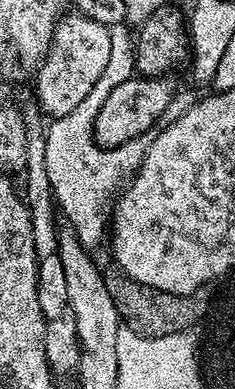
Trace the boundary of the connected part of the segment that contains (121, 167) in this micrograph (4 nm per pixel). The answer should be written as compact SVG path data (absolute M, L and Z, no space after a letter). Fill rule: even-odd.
M101 82L82 98L70 114L55 117L47 125L46 173L59 211L72 223L71 231L89 250L96 250L106 240L106 213L114 197L136 175L148 152L148 140L141 138L119 144L117 148L103 148L96 140L96 119L102 102L110 94L112 84Z

